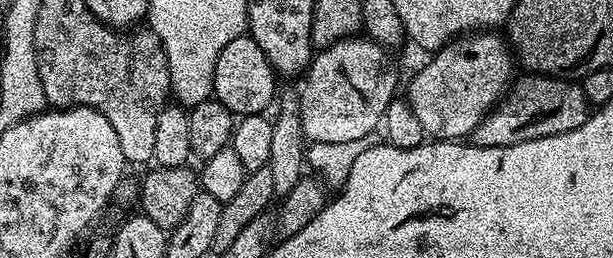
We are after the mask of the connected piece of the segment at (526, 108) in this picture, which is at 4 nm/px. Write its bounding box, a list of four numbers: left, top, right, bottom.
[469,75,589,147]

